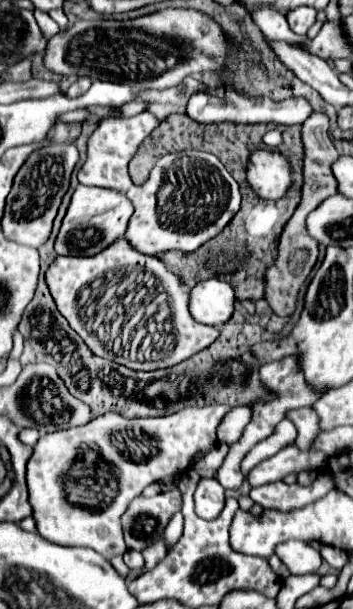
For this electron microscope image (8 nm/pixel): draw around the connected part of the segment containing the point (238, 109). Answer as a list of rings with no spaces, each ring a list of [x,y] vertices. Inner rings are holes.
[[[226,91],[224,99],[218,99],[208,93],[194,93],[186,105],[186,115],[196,123],[220,123],[220,121],[236,121],[236,123],[278,123],[278,125],[300,125],[312,113],[310,103],[304,97],[294,97],[286,101],[272,101],[268,97],[242,97],[234,91]]]

